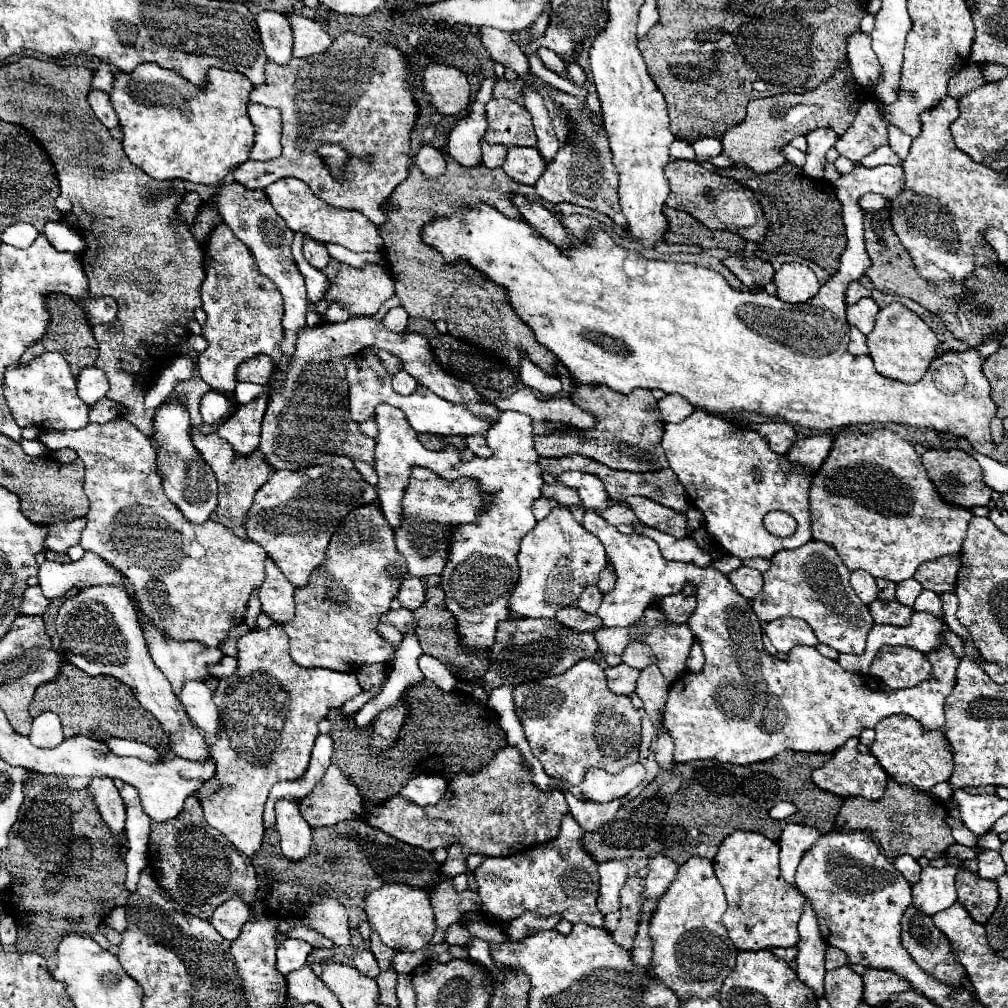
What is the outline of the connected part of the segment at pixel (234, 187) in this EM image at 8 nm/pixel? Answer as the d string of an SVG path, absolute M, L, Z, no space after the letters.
M232 182L232 184L220 184L212 198L214 198L216 210L220 212L222 220L230 226L234 236L248 246L258 270L276 284L276 288L280 290L280 294L284 298L282 326L284 326L286 338L280 344L280 348L282 348L284 356L290 358L292 350L294 350L296 334L306 324L306 306L308 306L304 276L300 274L300 270L292 258L292 250L290 250L292 240L294 240L294 232L286 226L284 218L280 218L272 210L272 204L268 202L268 196L264 190L248 190L242 184Z

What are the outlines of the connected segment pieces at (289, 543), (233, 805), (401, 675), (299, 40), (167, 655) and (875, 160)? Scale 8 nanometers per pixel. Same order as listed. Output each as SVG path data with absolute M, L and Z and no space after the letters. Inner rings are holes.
M336 458L336 462L328 466L312 466L304 470L276 470L272 478L256 492L254 504L246 514L244 528L246 528L248 538L266 550L266 554L276 562L282 574L296 588L302 588L308 584L310 574L328 558L326 556L328 542L336 526L340 524L340 520L346 514L350 514L356 506L362 506L374 500L376 500L376 490L368 486L368 482L360 478L360 474L356 474L354 462L348 458Z
M274 624L268 630L254 628L244 634L238 640L238 670L228 678L220 678L214 690L214 702L220 710L220 734L216 744L210 748L210 756L216 762L216 774L196 792L208 824L220 830L236 850L246 856L254 856L258 852L258 844L264 838L262 808L270 788L276 782L292 782L304 776L314 738L318 734L318 720L324 718L330 708L342 708L360 692L362 688L352 672L334 672L324 668L308 670L292 662L288 654L288 636L284 634L282 626Z
M408 634L396 648L396 658L392 662L392 670L388 674L388 680L380 692L380 696L372 698L358 714L356 722L360 726L366 726L376 718L378 712L394 706L404 692L404 688L420 686L424 682L424 674L418 668L418 656L422 654L422 648L418 644L418 636Z
M288 14L288 20L294 30L294 56L296 58L308 58L308 56L326 52L330 48L332 38L320 22L298 16L298 14Z
M138 612L138 618L142 622L142 630L144 630L144 636L146 636L146 642L148 642L148 648L150 648L150 656L154 660L154 664L162 670L162 674L168 678L168 682L172 684L172 690L180 694L180 690L184 688L184 682L210 682L214 680L212 672L210 672L210 666L218 664L224 654L220 648L208 648L200 642L172 642L172 640L166 640L160 630L156 630L148 618L144 614Z
M884 146L884 148L878 148L874 150L872 154L864 156L860 160L862 166L868 166L868 168L874 168L874 166L880 166L880 164L894 164L894 166L902 166L902 160L892 152L890 146Z

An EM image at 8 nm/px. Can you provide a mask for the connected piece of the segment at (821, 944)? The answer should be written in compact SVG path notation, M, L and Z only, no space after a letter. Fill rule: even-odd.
M806 902L806 906L804 906L804 914L800 918L798 932L800 932L800 942L798 942L800 952L796 956L796 962L798 962L796 974L820 998L824 994L824 974L826 974L824 950L826 950L826 942L818 930L818 922L816 922L816 916L812 912L810 902Z

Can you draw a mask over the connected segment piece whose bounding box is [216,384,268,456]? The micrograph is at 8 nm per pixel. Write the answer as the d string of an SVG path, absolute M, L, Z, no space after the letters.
M268 384L264 386L264 394L256 402L240 404L238 410L216 430L216 434L228 440L234 446L234 450L242 456L256 450L260 442L260 424L266 410L266 400L268 400Z

